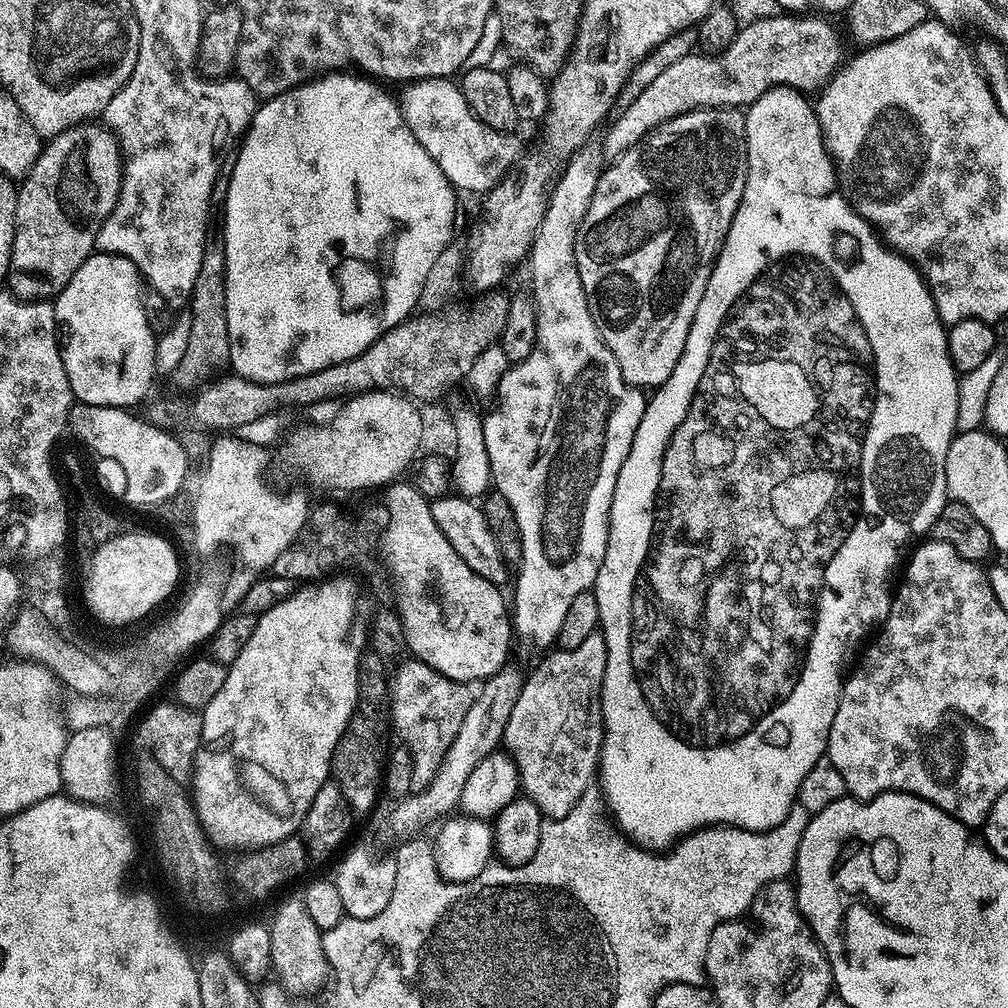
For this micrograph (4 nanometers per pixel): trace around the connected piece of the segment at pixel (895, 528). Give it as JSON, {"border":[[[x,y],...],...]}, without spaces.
{"border":[[[781,86],[781,87],[779,87],[779,88],[772,88],[772,89],[771,89],[771,90],[770,90],[770,91],[769,91],[769,92],[767,92],[767,93],[766,93],[766,94],[762,94],[762,98],[758,98],[758,99],[757,99],[757,100],[756,100],[756,101],[755,101],[755,102],[754,102],[754,103],[753,103],[753,104],[750,104],[750,105],[747,105],[747,108],[746,108],[746,115],[745,115],[745,118],[744,118],[744,137],[745,137],[745,138],[746,138],[746,154],[747,154],[747,155],[748,155],[748,173],[747,173],[747,174],[746,174],[746,186],[745,186],[745,187],[744,187],[744,197],[743,197],[743,198],[742,198],[742,202],[741,202],[741,203],[740,203],[740,205],[739,205],[739,206],[738,206],[738,210],[737,210],[737,211],[736,211],[736,213],[735,213],[735,214],[734,214],[734,218],[733,218],[733,219],[732,219],[732,225],[731,225],[731,226],[730,226],[730,230],[729,230],[729,231],[728,231],[728,233],[727,233],[727,234],[726,234],[726,238],[725,238],[725,239],[724,239],[724,247],[723,247],[723,248],[721,248],[721,250],[720,250],[720,255],[719,255],[719,256],[717,256],[717,258],[716,258],[716,263],[715,263],[715,264],[713,264],[713,266],[712,266],[712,273],[711,273],[711,274],[710,274],[710,278],[709,278],[709,279],[708,279],[708,281],[707,281],[707,282],[706,282],[706,290],[705,290],[705,291],[704,291],[704,293],[703,293],[703,294],[702,294],[702,302],[698,302],[698,310],[697,310],[697,311],[696,311],[696,313],[695,313],[695,314],[694,314],[694,322],[693,322],[693,323],[692,323],[692,325],[691,325],[691,326],[690,326],[690,334],[689,334],[689,335],[688,335],[688,337],[687,337],[687,338],[686,338],[686,346],[685,346],[685,347],[684,347],[684,349],[683,349],[683,350],[682,350],[682,358],[678,358],[678,366],[674,366],[674,374],[670,374],[670,378],[666,378],[666,382],[665,382],[665,383],[664,383],[664,384],[661,384],[661,385],[660,385],[660,387],[659,387],[659,388],[657,388],[657,389],[655,389],[655,391],[653,391],[653,392],[652,392],[652,393],[651,393],[651,395],[649,395],[649,396],[648,396],[648,397],[647,397],[647,400],[646,400],[646,403],[645,403],[645,405],[644,405],[644,413],[643,413],[643,414],[642,414],[642,422],[638,422],[638,434],[634,434],[634,442],[633,442],[633,443],[632,443],[632,445],[631,445],[631,446],[630,446],[630,454],[626,454],[626,462],[622,462],[622,470],[618,470],[618,482],[617,482],[617,483],[616,483],[616,485],[615,485],[615,486],[614,486],[614,498],[613,498],[613,499],[612,499],[612,505],[611,505],[611,506],[610,506],[610,514],[609,514],[609,515],[608,515],[608,545],[607,545],[607,546],[606,546],[606,558],[605,558],[605,559],[604,559],[604,561],[603,561],[603,562],[602,562],[602,566],[601,566],[601,567],[600,567],[600,569],[599,569],[599,570],[598,570],[598,578],[597,578],[597,579],[596,579],[596,582],[595,582],[595,585],[594,585],[594,591],[595,591],[595,594],[596,594],[596,597],[597,597],[597,598],[598,598],[598,614],[599,614],[599,615],[600,615],[600,628],[601,628],[601,629],[602,629],[602,635],[603,635],[603,638],[604,638],[604,641],[605,641],[605,642],[606,642],[606,670],[605,670],[605,671],[604,671],[604,677],[603,677],[603,678],[602,678],[602,694],[601,694],[601,695],[600,695],[600,701],[601,701],[601,702],[602,702],[602,714],[603,714],[603,715],[604,715],[604,744],[603,744],[603,745],[602,745],[602,746],[601,746],[601,747],[600,747],[600,763],[599,763],[599,765],[598,765],[598,784],[599,784],[599,780],[600,780],[600,788],[601,788],[601,790],[602,790],[602,791],[604,791],[604,800],[605,800],[605,802],[606,802],[606,803],[608,803],[608,808],[609,808],[609,810],[610,810],[610,811],[612,811],[612,816],[613,816],[613,817],[612,817],[612,816],[611,816],[611,819],[612,819],[612,820],[613,820],[613,821],[614,821],[614,824],[615,824],[615,827],[616,827],[616,828],[617,828],[617,829],[619,829],[619,831],[620,831],[620,832],[621,832],[621,833],[623,833],[623,835],[624,835],[624,836],[625,836],[625,837],[627,837],[627,839],[629,839],[629,840],[631,840],[631,841],[632,841],[632,843],[634,843],[634,844],[637,844],[637,846],[639,846],[639,847],[640,847],[640,848],[642,848],[642,849],[645,849],[645,850],[647,850],[647,851],[649,851],[649,852],[655,852],[655,853],[657,853],[657,854],[660,854],[660,853],[663,853],[663,852],[664,852],[664,851],[665,851],[665,850],[668,850],[668,849],[671,849],[671,848],[672,848],[672,847],[673,847],[673,845],[675,845],[675,844],[676,844],[676,843],[677,843],[677,842],[679,842],[679,841],[681,841],[681,840],[683,840],[683,839],[684,839],[684,837],[686,837],[686,836],[690,836],[690,835],[692,835],[692,833],[693,833],[693,832],[695,832],[695,831],[697,831],[697,830],[699,830],[699,829],[702,829],[702,828],[706,828],[706,827],[709,827],[709,826],[727,826],[727,827],[729,827],[729,828],[745,828],[745,829],[746,829],[746,830],[750,830],[750,831],[751,831],[751,832],[769,832],[769,831],[770,831],[770,829],[772,829],[772,828],[777,828],[777,827],[778,827],[778,826],[779,826],[779,825],[780,825],[780,824],[781,824],[781,823],[782,823],[782,822],[783,822],[783,820],[785,820],[785,818],[787,818],[787,817],[788,817],[788,812],[789,812],[789,811],[790,811],[790,810],[791,810],[791,808],[792,808],[792,805],[793,805],[793,804],[795,804],[795,803],[797,803],[797,800],[798,800],[798,797],[799,797],[799,795],[800,795],[800,787],[801,787],[801,786],[802,786],[802,778],[806,778],[806,774],[810,774],[810,766],[814,766],[814,762],[818,762],[818,761],[819,761],[819,760],[820,760],[820,759],[822,759],[822,757],[823,757],[823,756],[824,756],[824,755],[825,755],[825,753],[827,753],[827,751],[828,751],[828,735],[829,735],[829,734],[830,734],[830,726],[831,726],[831,725],[832,725],[832,723],[833,723],[833,722],[834,722],[834,714],[838,714],[838,702],[839,702],[839,701],[840,701],[840,692],[841,692],[841,690],[842,690],[842,689],[844,689],[844,682],[845,682],[845,679],[846,679],[846,669],[847,669],[847,668],[848,668],[848,667],[849,667],[849,664],[848,664],[848,659],[850,659],[850,658],[851,658],[851,656],[852,656],[852,655],[854,655],[854,656],[853,656],[853,657],[855,657],[855,656],[856,656],[856,655],[857,655],[857,652],[858,652],[858,649],[859,649],[859,648],[860,648],[860,647],[861,647],[861,644],[860,644],[860,639],[862,639],[862,638],[863,638],[863,636],[864,636],[864,635],[866,635],[866,634],[867,634],[867,632],[868,632],[868,631],[870,631],[870,630],[871,630],[871,628],[872,628],[872,623],[874,623],[874,622],[875,622],[875,620],[876,620],[876,619],[877,619],[877,620],[876,620],[876,623],[877,623],[877,621],[879,621],[879,620],[880,620],[880,619],[881,619],[881,618],[883,618],[883,617],[885,617],[885,616],[887,616],[887,615],[888,615],[888,611],[889,611],[889,610],[890,610],[890,606],[891,606],[891,605],[892,605],[892,598],[893,598],[893,592],[894,592],[894,580],[893,580],[893,584],[892,584],[892,575],[894,575],[894,574],[895,574],[895,572],[896,572],[896,567],[898,567],[898,568],[897,568],[897,572],[898,572],[898,569],[899,569],[899,568],[900,568],[900,567],[901,567],[901,564],[902,564],[902,556],[901,556],[901,560],[900,560],[900,551],[902,551],[902,550],[903,550],[903,548],[904,548],[904,547],[906,547],[906,546],[907,546],[907,544],[908,544],[908,543],[910,543],[910,544],[909,544],[909,545],[911,545],[911,544],[912,544],[912,543],[913,543],[913,541],[915,541],[915,540],[916,540],[916,539],[917,539],[917,538],[920,538],[920,537],[923,537],[923,536],[924,536],[924,535],[925,535],[925,534],[928,534],[928,533],[931,533],[931,531],[932,531],[932,523],[934,523],[934,522],[935,522],[935,521],[936,521],[936,519],[937,519],[937,518],[938,518],[938,514],[942,514],[942,510],[943,510],[943,509],[944,509],[944,506],[945,506],[945,503],[946,503],[946,501],[947,501],[947,500],[948,500],[948,491],[947,491],[947,490],[946,490],[946,450],[950,450],[950,442],[951,442],[951,441],[952,441],[952,438],[953,438],[953,436],[955,436],[955,435],[956,435],[956,433],[957,433],[957,429],[956,429],[956,419],[957,419],[957,418],[958,418],[958,390],[959,390],[959,384],[960,384],[960,381],[959,381],[959,379],[958,379],[958,373],[957,373],[957,371],[956,371],[956,367],[954,367],[954,365],[953,365],[953,364],[952,364],[952,359],[951,359],[951,358],[950,358],[950,354],[949,354],[949,353],[948,353],[948,334],[947,334],[947,331],[946,331],[946,326],[945,326],[945,324],[943,324],[943,323],[942,323],[942,321],[941,321],[941,320],[940,320],[940,315],[939,315],[939,314],[938,314],[938,310],[937,310],[937,309],[936,309],[936,303],[935,303],[935,302],[934,302],[934,298],[933,298],[933,297],[932,297],[932,292],[931,292],[931,291],[930,291],[930,290],[929,290],[929,288],[928,288],[928,285],[927,285],[927,284],[925,284],[925,282],[924,282],[924,279],[922,279],[922,277],[920,277],[920,272],[919,272],[919,270],[918,270],[918,269],[916,269],[916,268],[915,268],[915,266],[913,266],[913,265],[912,265],[912,264],[911,264],[911,262],[910,262],[910,261],[908,261],[908,260],[907,260],[907,258],[906,258],[906,257],[905,257],[905,256],[901,256],[901,255],[900,255],[900,253],[898,253],[898,252],[893,252],[893,251],[891,251],[891,250],[889,250],[889,249],[888,249],[888,248],[887,248],[887,247],[886,247],[886,245],[885,245],[885,243],[884,243],[884,241],[883,241],[883,239],[881,239],[881,237],[880,237],[880,236],[879,236],[879,235],[877,235],[877,233],[876,233],[876,232],[875,232],[875,231],[874,231],[874,229],[873,229],[873,227],[872,227],[872,225],[871,225],[871,224],[869,224],[869,223],[868,223],[868,221],[867,221],[867,220],[863,220],[863,218],[861,218],[861,216],[860,216],[860,215],[858,215],[858,213],[857,213],[857,212],[856,212],[856,211],[855,211],[855,210],[853,210],[853,209],[852,209],[852,208],[851,208],[851,207],[850,207],[850,206],[849,206],[849,204],[848,204],[848,202],[847,202],[847,200],[845,200],[845,199],[844,199],[844,197],[843,197],[843,195],[841,195],[841,193],[840,193],[840,192],[839,192],[839,191],[837,191],[837,188],[838,188],[838,181],[837,181],[837,179],[836,179],[836,169],[835,169],[835,167],[834,167],[834,165],[833,165],[833,163],[832,163],[832,157],[831,157],[831,156],[829,156],[829,154],[828,154],[828,150],[827,150],[827,148],[825,148],[825,146],[824,146],[824,135],[823,135],[823,134],[822,134],[822,130],[821,130],[821,129],[820,129],[820,123],[819,123],[819,122],[818,122],[818,118],[817,118],[817,117],[816,117],[816,110],[815,110],[815,107],[813,107],[813,105],[812,105],[812,104],[811,104],[811,103],[810,103],[810,100],[809,100],[809,104],[808,104],[808,100],[809,100],[809,97],[808,97],[808,96],[807,96],[807,95],[805,95],[805,93],[802,93],[802,92],[800,92],[800,91],[799,91],[799,90],[798,90],[798,89],[796,89],[796,88],[785,88],[785,87],[783,87],[783,86]]]}

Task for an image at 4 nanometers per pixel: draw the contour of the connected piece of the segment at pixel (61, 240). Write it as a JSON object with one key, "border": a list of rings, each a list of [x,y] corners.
{"border":[[[100,122],[75,124],[70,130],[51,137],[29,173],[18,184],[16,233],[10,254],[7,291],[20,300],[51,301],[74,278],[74,270],[86,262],[96,248],[100,225],[114,210],[120,193],[122,157],[116,137]]]}

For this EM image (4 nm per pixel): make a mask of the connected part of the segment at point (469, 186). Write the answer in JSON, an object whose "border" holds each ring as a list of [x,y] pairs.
{"border":[[[448,78],[414,80],[405,83],[403,88],[398,105],[404,116],[404,125],[418,142],[422,142],[426,154],[438,162],[452,187],[461,193],[487,194],[521,155],[522,149],[516,145],[515,135],[496,132],[472,113],[460,92],[459,83]]]}

